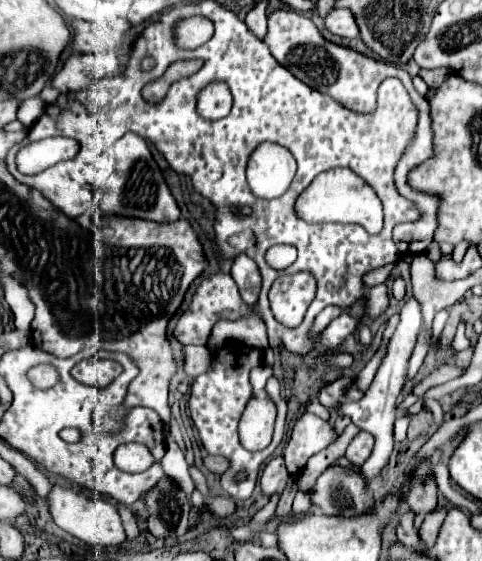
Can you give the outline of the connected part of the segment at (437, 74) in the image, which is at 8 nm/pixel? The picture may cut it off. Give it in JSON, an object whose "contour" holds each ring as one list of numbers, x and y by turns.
{"contour":[[438,68,434,72,418,72,418,76,430,86,430,88,438,88,448,76,450,76,450,70,448,68]]}

